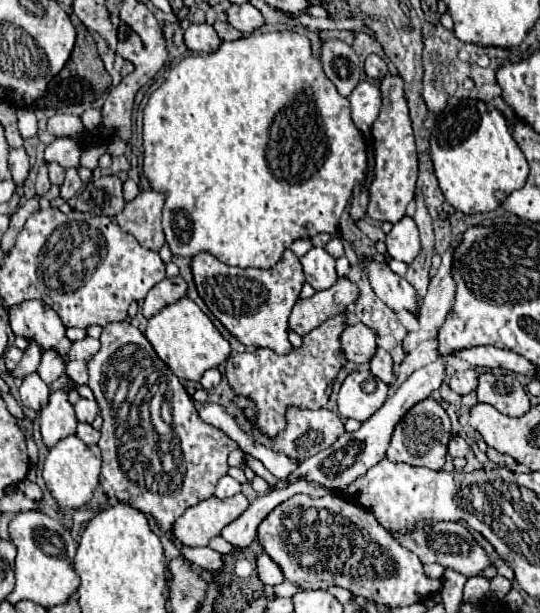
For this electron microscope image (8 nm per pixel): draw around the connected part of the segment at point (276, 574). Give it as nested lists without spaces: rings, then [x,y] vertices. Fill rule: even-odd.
[[[266,553],[262,557],[258,557],[256,565],[258,565],[258,577],[264,585],[280,585],[286,581],[282,577],[282,569],[278,569],[278,563],[270,561],[270,557],[266,557]]]

